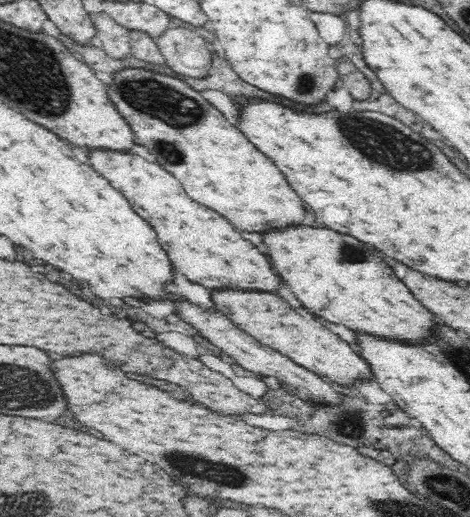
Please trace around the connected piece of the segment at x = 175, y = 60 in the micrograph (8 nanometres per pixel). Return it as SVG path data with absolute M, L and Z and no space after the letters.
M173 27L167 29L160 39L155 40L155 44L158 45L162 56L165 58L166 65L182 77L203 79L212 71L213 53L207 49L207 39L197 34L187 27Z

